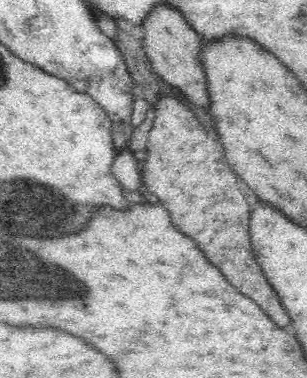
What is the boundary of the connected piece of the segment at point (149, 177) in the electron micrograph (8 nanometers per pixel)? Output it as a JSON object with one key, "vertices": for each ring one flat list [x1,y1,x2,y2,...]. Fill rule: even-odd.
{"vertices":[[163,94,153,103,154,122,149,131,147,158,141,164,143,189,156,195,164,205,174,225,192,237,212,265,222,269,226,279,244,295,252,297,280,327,290,323,280,298,252,261,248,221,250,203,238,189,238,177,226,163,222,145,214,139,216,133,196,123,196,115,171,94]]}

